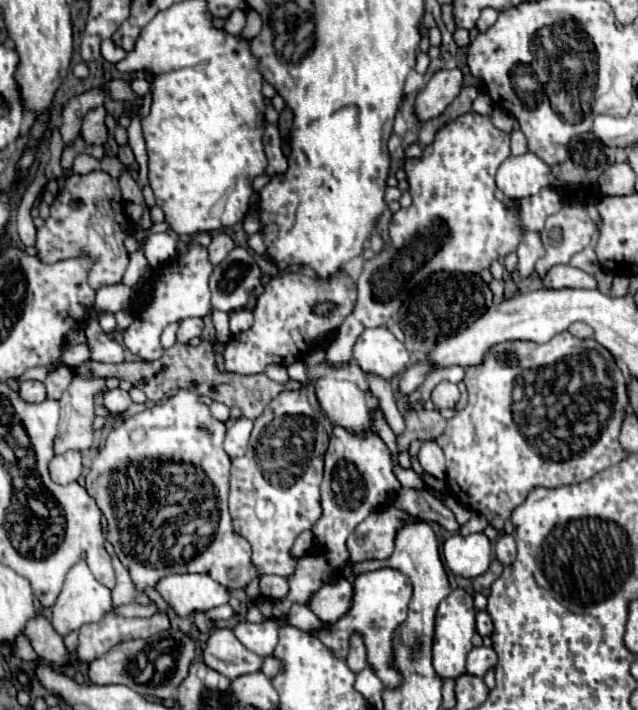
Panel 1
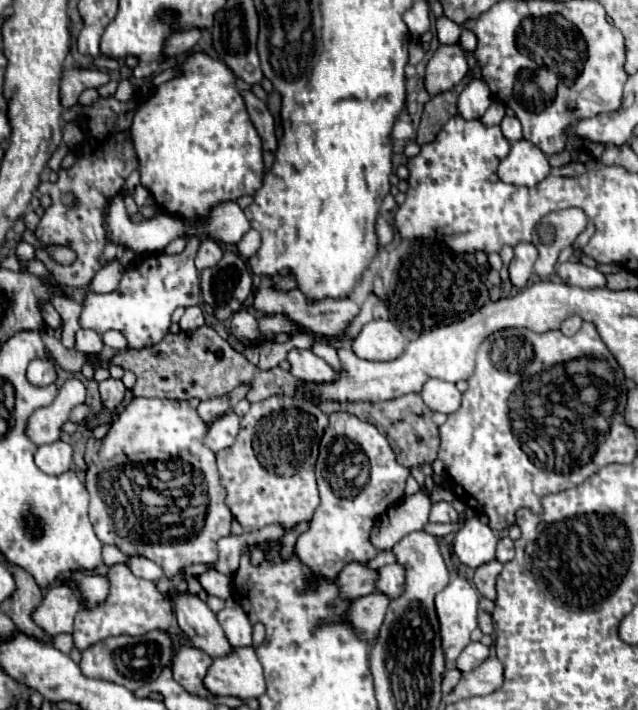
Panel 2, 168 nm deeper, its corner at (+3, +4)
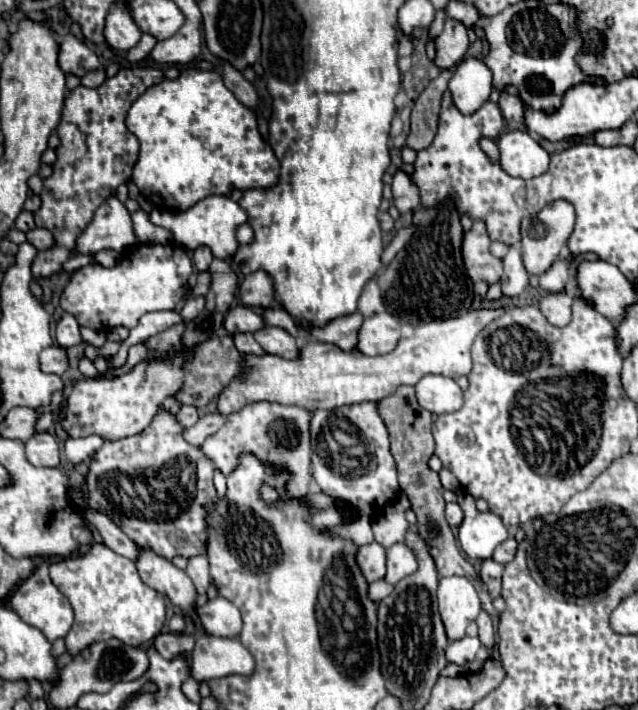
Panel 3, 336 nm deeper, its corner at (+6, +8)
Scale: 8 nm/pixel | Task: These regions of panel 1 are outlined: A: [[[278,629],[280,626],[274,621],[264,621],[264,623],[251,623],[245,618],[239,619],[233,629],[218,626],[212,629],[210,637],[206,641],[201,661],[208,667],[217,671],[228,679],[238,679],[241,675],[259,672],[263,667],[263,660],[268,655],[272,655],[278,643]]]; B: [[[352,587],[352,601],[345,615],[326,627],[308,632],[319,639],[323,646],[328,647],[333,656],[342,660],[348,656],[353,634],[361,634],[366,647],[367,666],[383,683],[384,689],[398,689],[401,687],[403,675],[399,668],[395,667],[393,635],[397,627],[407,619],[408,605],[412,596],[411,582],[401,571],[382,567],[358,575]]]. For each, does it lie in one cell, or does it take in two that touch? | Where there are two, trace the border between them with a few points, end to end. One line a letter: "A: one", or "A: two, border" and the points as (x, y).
A: two, border (232, 629), (234, 636), (248, 650), (252, 650), (263, 658)
B: one

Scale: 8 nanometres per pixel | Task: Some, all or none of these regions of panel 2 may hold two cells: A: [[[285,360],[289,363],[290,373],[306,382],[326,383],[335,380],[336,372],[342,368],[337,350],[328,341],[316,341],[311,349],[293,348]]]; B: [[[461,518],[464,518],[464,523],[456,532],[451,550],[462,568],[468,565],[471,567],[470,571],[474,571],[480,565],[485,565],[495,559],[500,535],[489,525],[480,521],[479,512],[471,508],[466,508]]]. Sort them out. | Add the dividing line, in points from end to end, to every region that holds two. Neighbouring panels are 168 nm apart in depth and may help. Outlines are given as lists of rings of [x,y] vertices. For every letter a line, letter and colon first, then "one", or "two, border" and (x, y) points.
A: two, border (309, 349), (323, 360), (337, 370)
B: one

